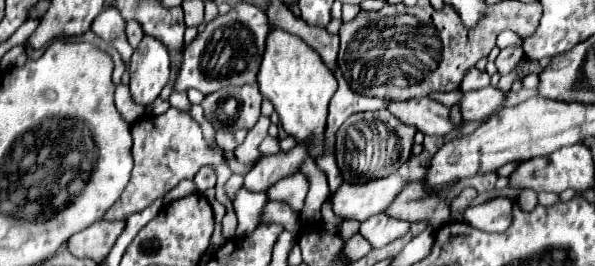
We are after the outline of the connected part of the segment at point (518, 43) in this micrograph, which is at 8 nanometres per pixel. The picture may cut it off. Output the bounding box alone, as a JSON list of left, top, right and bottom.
[496,31,524,49]

